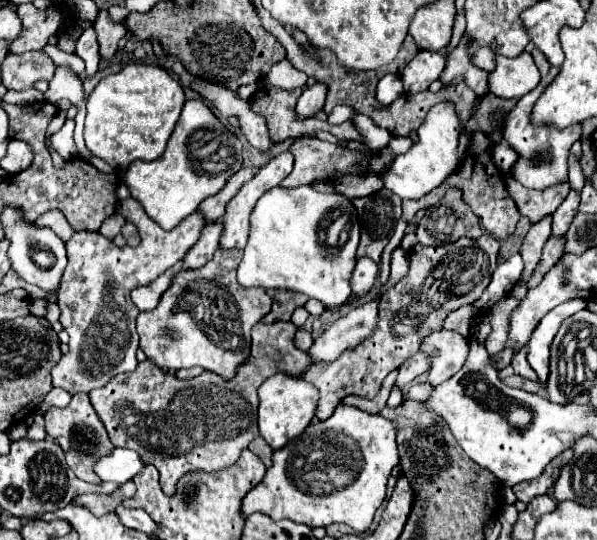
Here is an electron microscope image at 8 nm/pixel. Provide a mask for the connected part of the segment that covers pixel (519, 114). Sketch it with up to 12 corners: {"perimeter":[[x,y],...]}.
{"perimeter":[[551,68],[505,122],[519,154],[513,178],[530,189],[568,182],[567,158],[581,124],[531,124],[537,98],[559,74]]}

